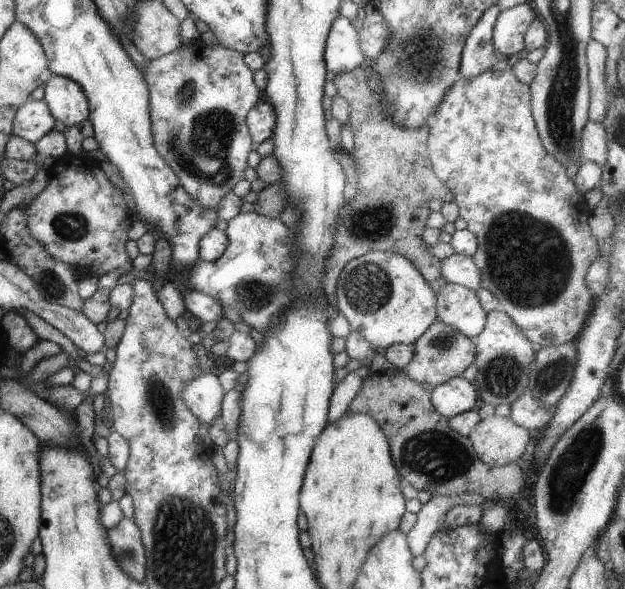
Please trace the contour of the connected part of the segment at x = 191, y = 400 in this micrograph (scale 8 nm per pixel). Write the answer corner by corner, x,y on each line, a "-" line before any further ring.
210,369
204,370
200,375
194,375
194,379
184,383
182,387
182,401
190,412
200,421
212,426
220,420
221,406
226,391
222,388
216,375

